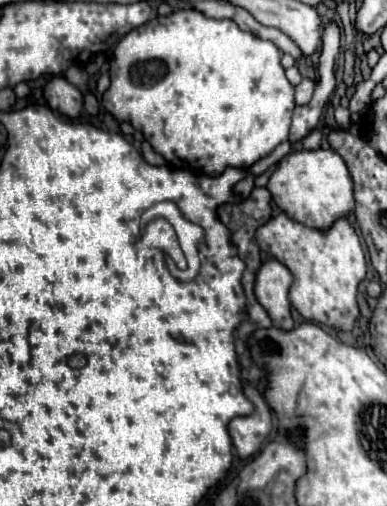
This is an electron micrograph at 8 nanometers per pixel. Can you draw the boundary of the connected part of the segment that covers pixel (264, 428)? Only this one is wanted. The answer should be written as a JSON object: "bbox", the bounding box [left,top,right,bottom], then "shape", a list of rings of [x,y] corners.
{"bbox":[230,385,272,459],"shape":[[[246,385],[244,395],[254,403],[256,409],[248,417],[236,417],[230,421],[230,437],[232,437],[232,443],[238,451],[238,455],[242,459],[248,459],[262,447],[266,435],[270,433],[272,413],[270,413],[266,399],[262,397],[262,393],[256,387]]]}

